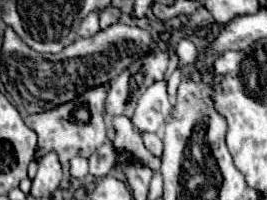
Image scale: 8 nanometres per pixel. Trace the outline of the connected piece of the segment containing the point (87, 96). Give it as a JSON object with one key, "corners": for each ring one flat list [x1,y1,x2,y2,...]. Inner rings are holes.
{"corners":[[95,87,85,91,73,103,65,103,63,107,55,107,45,111,43,115,27,115,25,123,29,129,37,133,37,149,35,159,41,159,45,153,57,153,59,161,71,161,73,157,91,157,97,147,107,141,105,135,105,119,103,119,103,103,109,87]]}

